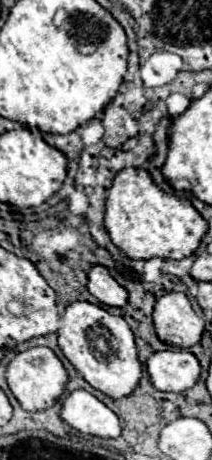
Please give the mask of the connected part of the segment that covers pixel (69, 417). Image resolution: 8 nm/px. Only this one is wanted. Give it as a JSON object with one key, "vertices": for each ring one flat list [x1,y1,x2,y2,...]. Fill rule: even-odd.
{"vertices":[[82,388,72,390,66,396,60,408,60,418,68,426,84,434,102,436,102,438,116,438,120,436,122,430,118,416,104,402,100,402,96,396,92,396]]}

